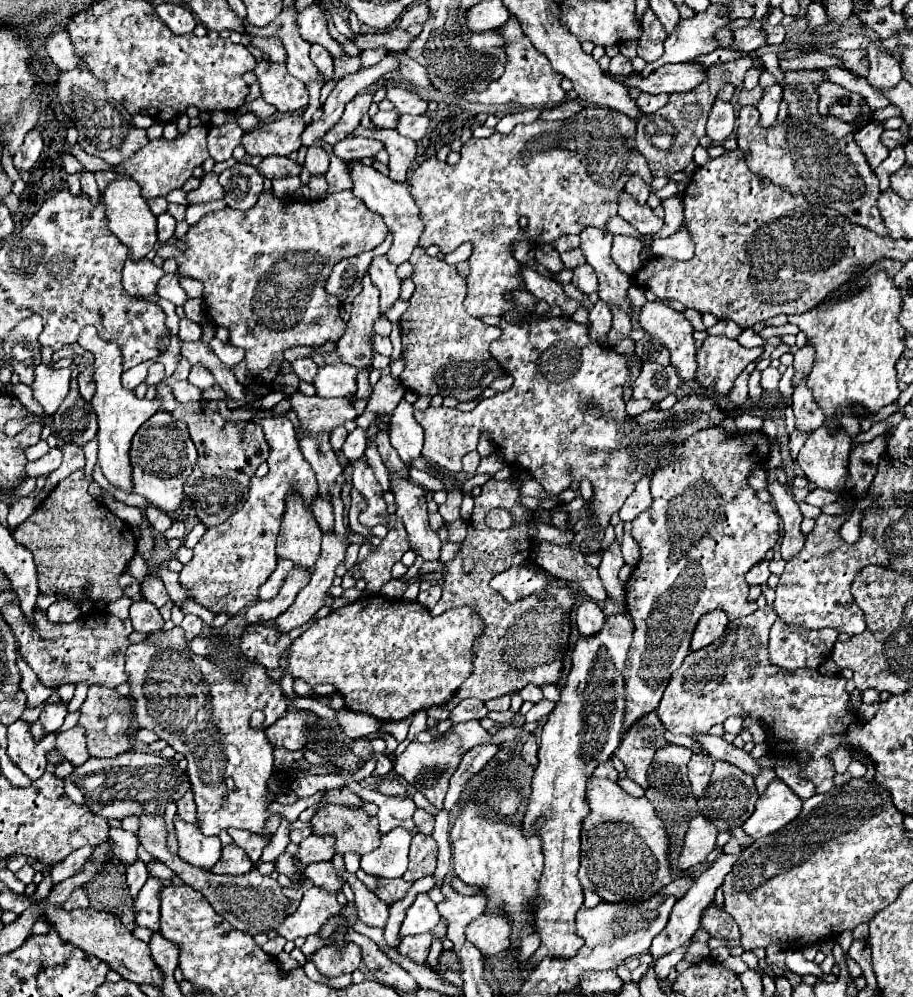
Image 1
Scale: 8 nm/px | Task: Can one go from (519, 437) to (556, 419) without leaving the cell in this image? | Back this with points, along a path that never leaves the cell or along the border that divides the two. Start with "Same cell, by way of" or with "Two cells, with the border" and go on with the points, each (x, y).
Same cell, by way of (540, 438), (556, 428)

